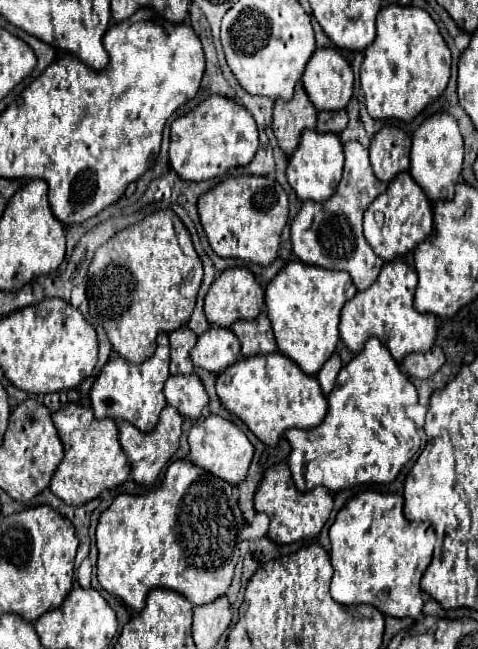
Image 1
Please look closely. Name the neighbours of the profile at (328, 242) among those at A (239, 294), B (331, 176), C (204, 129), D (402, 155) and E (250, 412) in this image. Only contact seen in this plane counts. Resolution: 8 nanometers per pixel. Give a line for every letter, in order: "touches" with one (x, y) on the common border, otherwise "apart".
A: apart
B: touches (338, 182)
C: apart
D: touches (372, 169)
E: apart

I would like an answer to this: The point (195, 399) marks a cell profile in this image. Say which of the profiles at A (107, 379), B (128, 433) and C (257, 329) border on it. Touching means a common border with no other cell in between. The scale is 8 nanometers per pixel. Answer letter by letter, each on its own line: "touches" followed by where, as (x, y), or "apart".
A: touches (163, 389)
B: touches (177, 410)
C: apart

